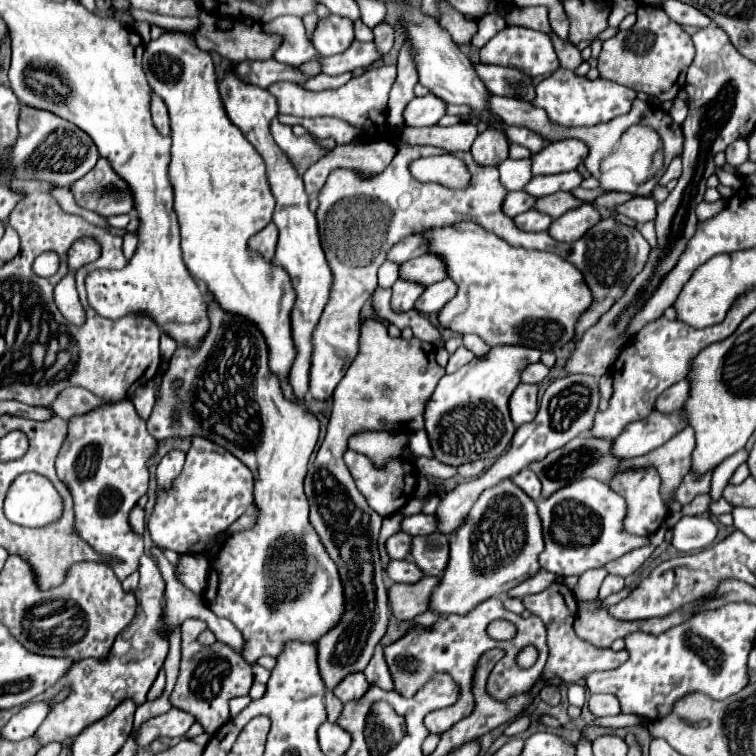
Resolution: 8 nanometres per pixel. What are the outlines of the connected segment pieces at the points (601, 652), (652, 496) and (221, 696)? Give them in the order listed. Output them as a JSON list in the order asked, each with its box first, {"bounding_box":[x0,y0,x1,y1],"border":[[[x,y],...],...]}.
[{"bounding_box":[522,582,628,684],"border":[[[554,582],[550,584],[546,590],[538,592],[538,594],[530,594],[530,596],[524,596],[522,598],[526,610],[534,616],[540,616],[546,624],[546,630],[548,630],[548,648],[550,648],[550,654],[548,654],[548,662],[540,674],[540,678],[544,682],[550,682],[554,678],[566,682],[566,684],[572,684],[572,682],[578,682],[584,678],[584,674],[592,672],[592,670],[610,670],[610,668],[616,668],[620,664],[624,664],[628,660],[628,652],[626,650],[620,650],[620,652],[614,652],[612,648],[598,648],[598,646],[592,646],[588,644],[586,640],[580,640],[574,632],[574,616],[576,616],[576,610],[578,610],[578,602],[572,594],[570,588],[566,588],[562,582]]]},{"bounding_box":[610,468,670,534],"border":[[[632,468],[624,474],[616,474],[610,488],[628,502],[624,526],[630,534],[654,534],[670,514],[660,496],[660,476],[652,468]]]},{"bounding_box":[170,618,254,734],"border":[[[190,618],[182,624],[182,662],[170,702],[180,710],[190,712],[196,722],[202,724],[206,734],[214,734],[230,720],[228,700],[234,696],[246,696],[254,678],[250,666],[230,646],[212,644],[202,648],[202,644],[198,644],[198,636],[202,630],[206,630],[202,620]]]}]

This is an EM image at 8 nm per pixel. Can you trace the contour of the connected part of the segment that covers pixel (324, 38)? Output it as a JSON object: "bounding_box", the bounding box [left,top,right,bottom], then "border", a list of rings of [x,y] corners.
{"bounding_box":[314,14,354,56],"border":[[[330,14],[326,20],[318,22],[318,28],[314,32],[314,48],[320,52],[320,56],[342,54],[350,48],[352,42],[354,26],[348,22],[348,18],[336,18]]]}

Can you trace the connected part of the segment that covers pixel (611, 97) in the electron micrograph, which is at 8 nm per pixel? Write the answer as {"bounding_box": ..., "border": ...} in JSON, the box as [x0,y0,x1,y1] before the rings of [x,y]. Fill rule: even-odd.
{"bounding_box":[532,68,636,126],"border":[[[558,68],[552,76],[544,78],[536,86],[536,98],[532,104],[544,108],[552,122],[564,124],[564,126],[594,126],[602,122],[610,122],[616,116],[628,114],[632,108],[632,102],[636,100],[636,92],[632,88],[626,88],[622,84],[596,78],[588,80],[586,76],[576,76],[572,70]]]}

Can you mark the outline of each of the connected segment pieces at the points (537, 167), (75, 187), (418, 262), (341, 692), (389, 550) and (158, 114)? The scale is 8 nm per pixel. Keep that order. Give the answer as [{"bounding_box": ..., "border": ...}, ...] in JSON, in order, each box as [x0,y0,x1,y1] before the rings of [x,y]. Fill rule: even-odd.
[{"bounding_box":[530,138,588,174],"border":[[[574,138],[548,144],[540,152],[530,156],[532,174],[570,172],[584,160],[584,154],[588,154],[588,148]]]},{"bounding_box":[72,158,134,216],"border":[[[100,158],[98,164],[76,184],[72,184],[72,194],[76,204],[88,208],[100,216],[128,214],[134,208],[132,192],[126,182],[110,170],[106,158]]]},{"bounding_box":[400,254,446,286],"border":[[[422,254],[420,258],[408,260],[400,266],[400,278],[422,286],[430,286],[434,282],[444,280],[446,274],[440,258],[432,258],[432,254]]]},{"bounding_box":[332,672,370,702],"border":[[[354,672],[354,674],[348,674],[340,684],[336,684],[336,688],[332,692],[342,702],[348,702],[348,700],[356,700],[356,698],[364,696],[368,688],[370,688],[370,684],[366,682],[364,672]]]},{"bounding_box":[386,532,412,560],"border":[[[398,532],[394,536],[390,536],[386,540],[386,554],[392,558],[392,560],[400,560],[408,554],[408,546],[412,542],[412,536],[404,534],[404,532]]]},{"bounding_box":[152,94,170,136],"border":[[[152,94],[152,120],[156,124],[156,128],[160,130],[160,134],[170,136],[170,120],[168,120],[168,110],[166,104],[160,96]]]}]

